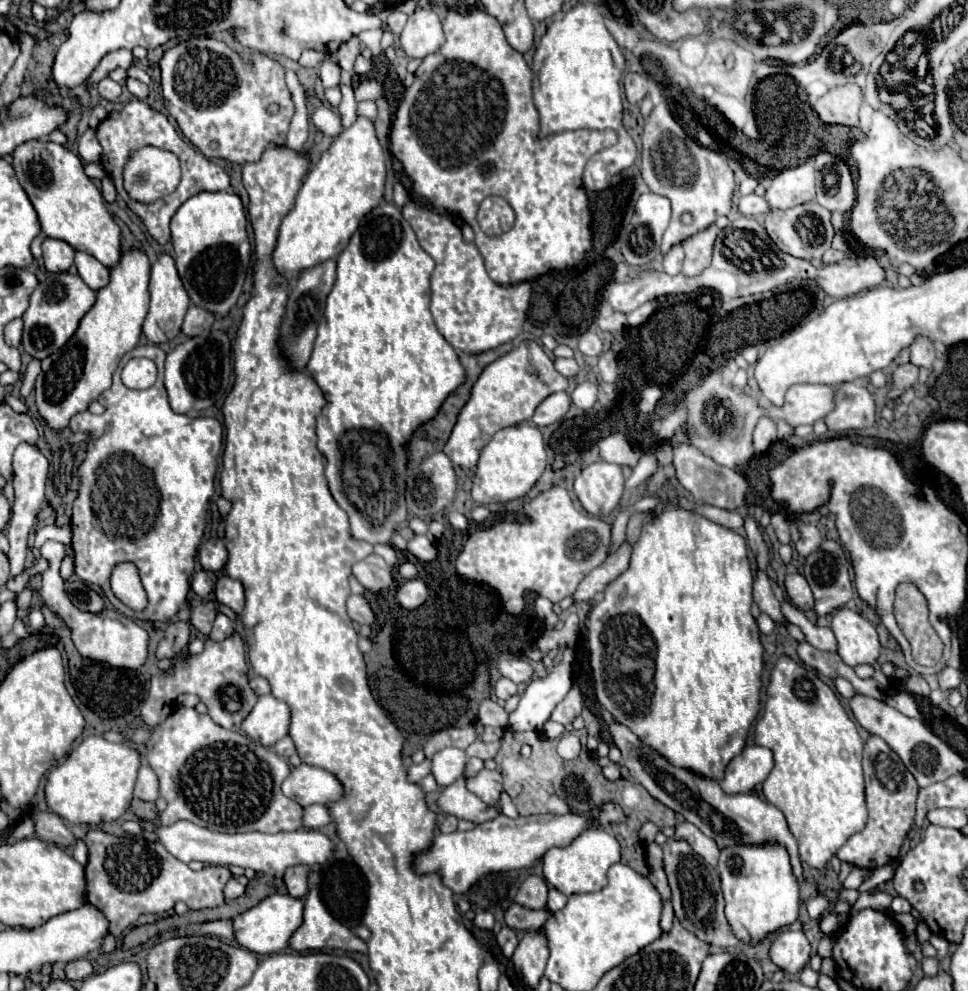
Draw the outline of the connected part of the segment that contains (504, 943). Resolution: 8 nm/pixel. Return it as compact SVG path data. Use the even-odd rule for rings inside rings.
M507 926L501 928L501 932L497 934L497 944L499 944L501 952L503 952L507 958L511 958L517 942L519 942L519 940L517 940L517 932L511 930L511 928L507 928Z

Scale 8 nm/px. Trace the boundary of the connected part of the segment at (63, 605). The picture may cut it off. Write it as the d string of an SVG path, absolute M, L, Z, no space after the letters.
M47 540L41 548L41 556L49 562L49 568L43 572L43 584L41 584L41 600L43 604L53 610L55 614L59 614L65 624L71 628L71 638L75 642L75 648L81 652L81 656L85 658L93 658L99 662L107 662L115 668L129 668L129 670L137 670L139 666L145 664L147 660L147 644L149 644L149 636L147 632L135 624L131 618L123 616L117 610L101 610L99 614L91 614L91 612L81 612L79 608L75 608L69 600L69 596L65 594L65 580L59 574L61 562L65 558L63 552L63 544L55 542L55 540Z

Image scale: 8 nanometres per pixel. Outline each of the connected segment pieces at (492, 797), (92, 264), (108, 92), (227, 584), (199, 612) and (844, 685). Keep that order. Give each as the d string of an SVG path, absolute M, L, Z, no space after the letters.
M481 770L477 776L469 776L465 784L473 794L477 794L487 804L495 804L503 790L501 774L497 770Z
M75 250L75 266L77 266L79 276L93 290L99 290L99 288L103 288L109 282L109 268L105 268L99 260L89 256L87 252Z
M103 78L97 84L97 90L99 90L99 96L105 100L117 100L121 96L121 84L113 82L111 78Z
M221 574L215 584L215 596L219 604L229 606L233 612L239 614L243 610L245 598L243 598L243 584L239 580L233 580L227 574Z
M205 602L205 604L199 604L193 612L191 612L191 624L201 632L201 634L209 634L211 632L211 626L213 626L213 620L217 616L217 610L215 610L215 604L213 602Z
M835 678L835 686L837 686L837 692L839 692L841 696L845 696L847 700L851 700L855 694L859 694L859 692L849 684L849 680L845 680L845 678Z

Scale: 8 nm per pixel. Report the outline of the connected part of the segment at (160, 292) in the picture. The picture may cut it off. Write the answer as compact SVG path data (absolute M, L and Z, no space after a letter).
M167 252L161 254L155 260L155 264L151 266L149 292L151 292L151 306L149 306L145 324L143 324L143 332L151 342L163 344L179 334L181 324L183 324L183 316L189 308L189 294L185 292L185 286L181 284L181 278L177 274L177 266L175 266L175 260L171 254L167 254Z

